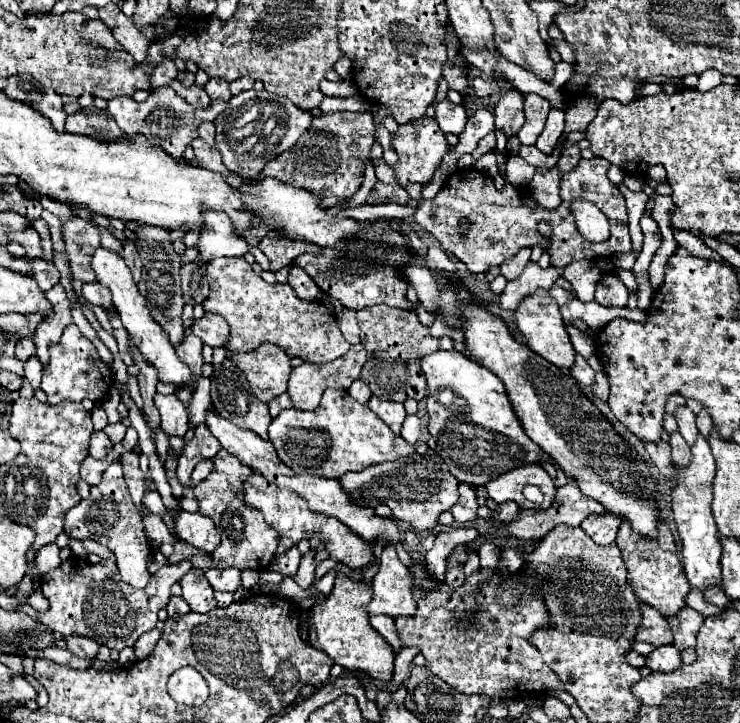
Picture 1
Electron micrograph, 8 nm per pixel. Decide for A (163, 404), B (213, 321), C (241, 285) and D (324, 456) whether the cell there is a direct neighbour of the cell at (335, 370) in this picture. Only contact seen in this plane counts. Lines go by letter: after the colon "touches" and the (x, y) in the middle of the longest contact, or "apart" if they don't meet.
A: apart
B: apart
C: touches (328, 361)
D: touches (320, 399)

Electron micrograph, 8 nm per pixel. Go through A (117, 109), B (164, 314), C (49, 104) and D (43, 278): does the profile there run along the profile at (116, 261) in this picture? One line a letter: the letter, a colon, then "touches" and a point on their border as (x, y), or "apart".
A: apart
B: touches (152, 317)
C: apart
D: apart

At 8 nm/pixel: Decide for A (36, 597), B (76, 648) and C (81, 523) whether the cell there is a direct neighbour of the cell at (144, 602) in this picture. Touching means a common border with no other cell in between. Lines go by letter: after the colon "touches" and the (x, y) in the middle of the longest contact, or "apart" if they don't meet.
A: touches (46, 598)
B: touches (85, 637)
C: touches (125, 581)

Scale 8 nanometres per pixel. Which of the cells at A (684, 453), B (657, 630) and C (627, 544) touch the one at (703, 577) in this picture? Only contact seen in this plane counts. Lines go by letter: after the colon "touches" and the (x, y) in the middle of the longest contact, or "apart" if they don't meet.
A: touches (689, 462)
B: apart
C: touches (682, 567)

